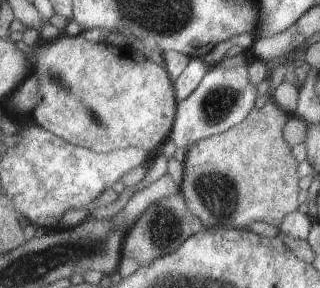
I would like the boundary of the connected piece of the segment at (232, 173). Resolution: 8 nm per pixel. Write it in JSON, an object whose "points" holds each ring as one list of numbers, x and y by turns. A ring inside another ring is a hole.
{"points":[[268,96,266,104,262,108,254,107,240,124,222,134,198,140,188,148,180,192,188,210,202,221,204,227,249,229,254,222,262,221,278,228,284,216,298,211,301,191,298,181,301,178,296,167,299,162,292,156,290,144,284,140,284,125,290,117]]}

